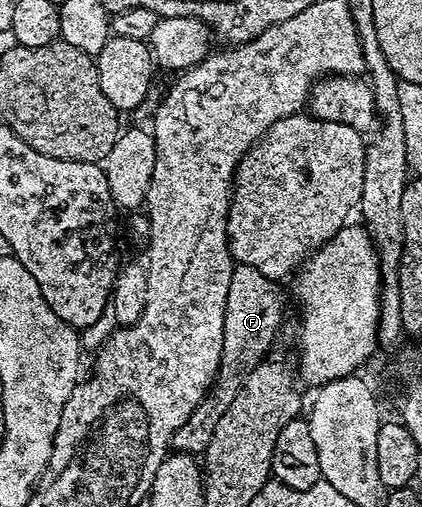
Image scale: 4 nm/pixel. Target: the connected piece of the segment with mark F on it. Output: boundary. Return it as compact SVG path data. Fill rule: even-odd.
M241 263L234 265L224 313L224 342L220 368L217 369L212 389L187 418L182 428L176 430L172 445L176 451L204 453L216 426L231 407L249 374L271 352L269 350L283 318L283 296L280 286L282 285L276 279L263 275L257 268Z

